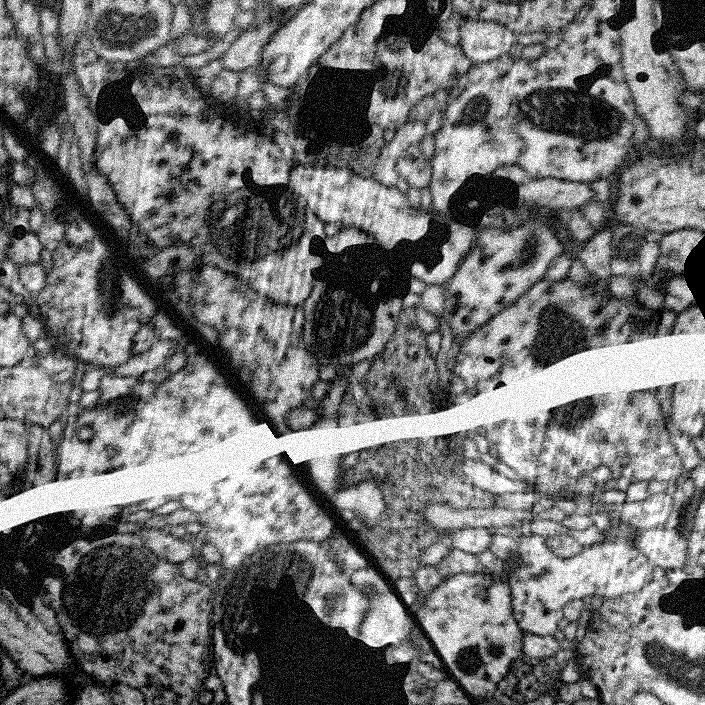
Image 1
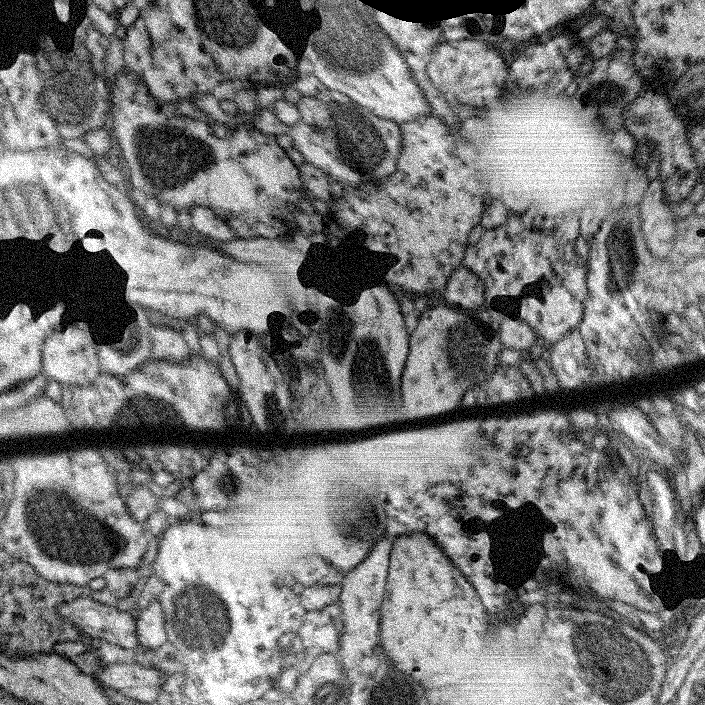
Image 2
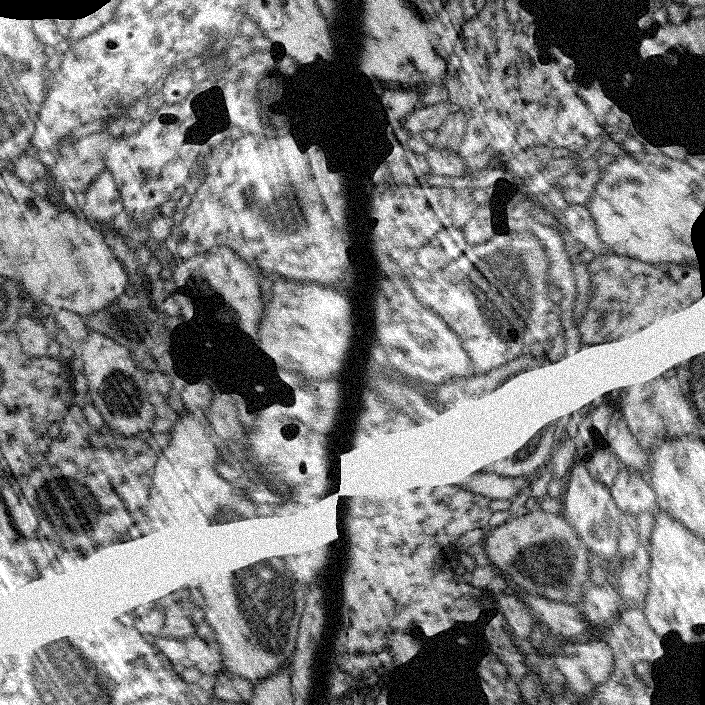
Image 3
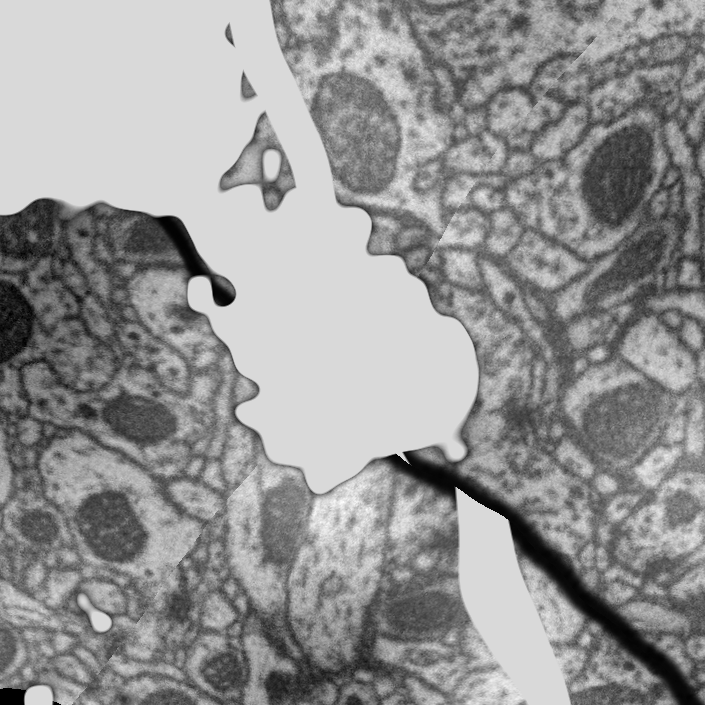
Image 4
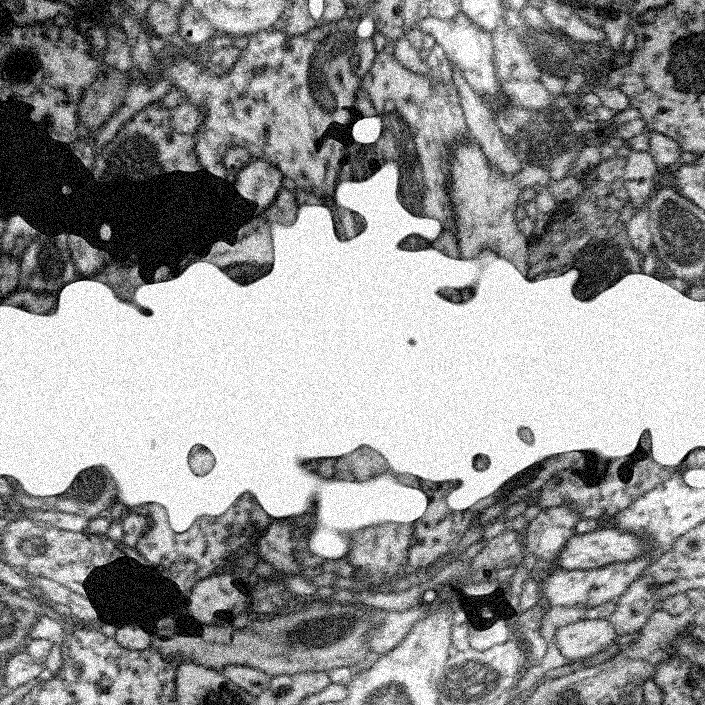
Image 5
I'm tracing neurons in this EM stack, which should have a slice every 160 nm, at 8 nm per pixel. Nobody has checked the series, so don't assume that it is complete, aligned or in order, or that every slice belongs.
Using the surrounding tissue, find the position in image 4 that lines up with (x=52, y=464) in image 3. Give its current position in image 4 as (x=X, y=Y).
(x=119, y=384)

